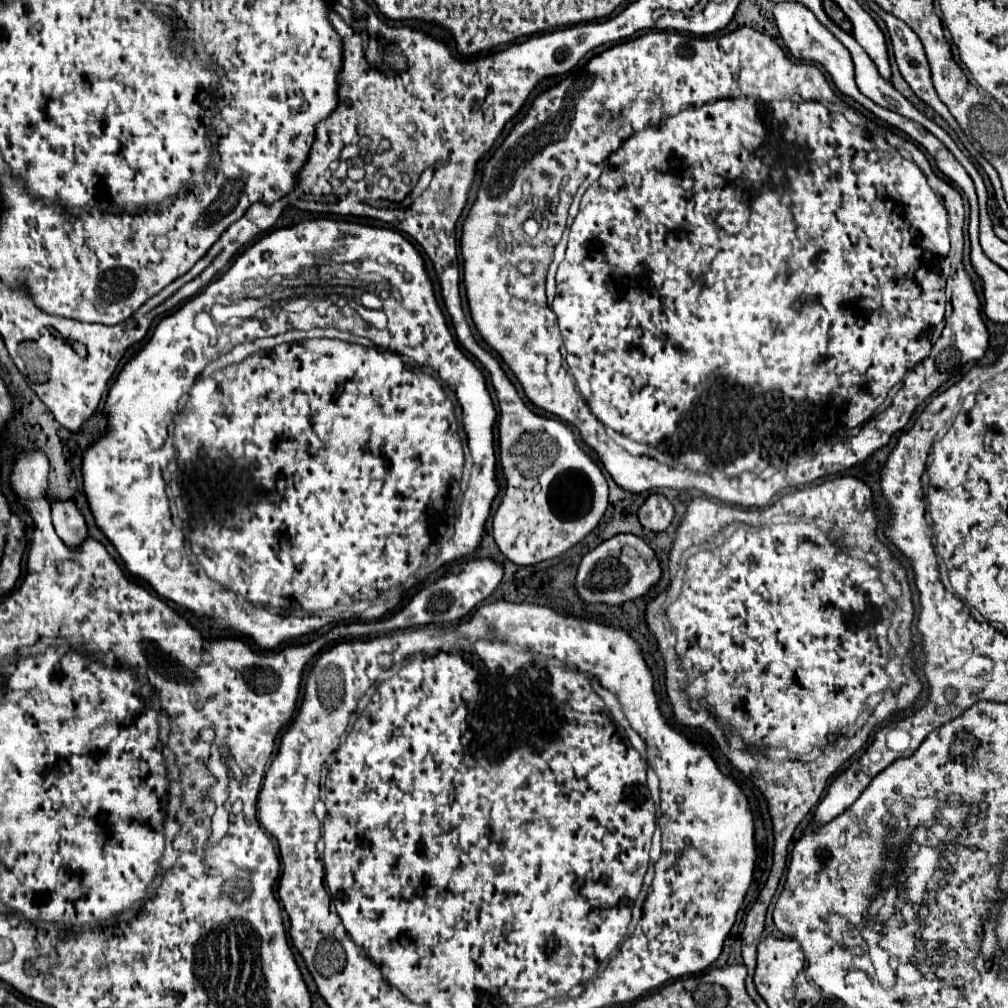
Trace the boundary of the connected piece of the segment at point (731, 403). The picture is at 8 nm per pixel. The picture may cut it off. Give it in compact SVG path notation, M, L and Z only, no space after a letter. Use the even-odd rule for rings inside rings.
M742 27L742 29L736 29L736 31L732 31L732 33L726 33L726 35L722 35L722 37L690 37L690 35L680 35L680 33L646 33L646 35L642 35L642 37L636 37L636 39L632 39L632 41L628 41L628 43L620 43L620 45L616 45L616 47L612 47L612 49L608 49L608 51L604 51L604 53L600 53L600 55L596 55L596 57L592 57L592 59L590 59L590 61L588 61L588 63L586 63L586 65L584 65L584 67L582 67L582 69L576 69L576 71L572 71L572 73L570 73L570 75L566 75L566 77L564 77L564 79L562 79L562 81L560 81L560 83L558 83L558 85L556 85L556 87L550 87L550 89L548 89L548 91L544 91L544 93L540 93L540 95L538 95L538 97L536 97L536 99L534 99L534 103L532 103L532 107L530 107L530 111L528 111L528 113L526 113L526 117L524 117L524 119L522 119L522 121L520 121L520 123L516 123L516 125L514 125L514 127L512 127L512 131L510 131L510 135L508 135L508 137L506 137L506 139L504 139L504 143L502 143L502 145L500 145L500 149L498 149L498 151L496 151L496 153L494 153L494 155L492 155L492 159L490 159L490 161L488 161L488 163L486 163L486 167L484 167L484 177L482 177L482 187L480 187L480 191L478 191L478 197L476 197L476 201L474 201L474 205L472 205L472 209L470 209L470 213L468 213L468 217L466 217L466 221L464 221L464 227L462 227L462 243L460 243L460 245L462 245L462 257L464 257L464 285L466 285L466 297L468 297L468 305L470 305L470 313L472 313L472 321L474 321L474 325L476 325L476 329L478 329L478 333L480 333L480 337L482 337L482 339L484 339L484 341L486 341L486 343L488 343L488 345L490 345L490 347L492 347L492 349L494 349L494 351L496 351L496 353L498 353L498 355L500 355L500 357L502 357L502 359L504 359L504 363L506 363L506 365L508 365L508 367L510 367L510 369L512 369L512 371L514 371L514 375L516 375L516 379L518 379L518 381L520 381L520 385L522 385L522 389L524 389L524 393L526 393L526 397L528 397L528 399L530 399L530 401L532 401L532 403L534 403L534 405L536 405L536 407L538 407L538 409L544 409L544 411L548 411L548 413L552 413L552 415L556 415L556 417L558 417L558 419L562 419L562 421L564 421L564 423L568 423L568 425L572 425L572 427L576 427L576 429L578 429L578 431L580 431L580 437L582 437L582 441L584 441L584 443L586 443L586 445L588 445L588 447L590 447L590 449L592 449L592 451L594 451L594 453L596 453L596 455L598 455L598 459L600 459L600 461L602 461L602 463L604 463L604 467L606 467L606 471L608 471L608 473L610 473L610 477L612 477L612 479L614 479L614 481L616 481L616 485L618 485L618 487L622 487L622 489L624 489L624 491L630 491L630 493L644 493L644 491L650 491L650 489L660 489L660 487L668 487L668 489L700 489L700 491L702 491L702 493L706 493L706 495L712 495L712 497L718 497L718 499L722 499L722 501L726 501L726 503L736 503L736 505L744 505L744 507L765 507L765 506L767 506L767 505L770 505L770 503L771 503L771 501L772 501L772 498L773 498L773 497L774 497L774 495L775 495L775 494L776 494L776 493L778 493L778 491L782 491L782 490L784 490L784 489L787 489L787 488L793 488L793 487L798 487L798 485L808 485L808 483L812 483L812 481L816 481L816 479L820 479L820 477L826 477L826 475L836 475L836 473L840 473L840 471L846 471L846 469L850 469L850 467L854 467L854 465L856 465L856 463L860 463L860 461L866 461L866 459L868 459L868 457L870 457L870 455L872 455L872 453L874 453L874 451L878 451L878 449L880 449L880 447L884 447L884 445L886 445L886 443L888 443L888 441L890 441L890 437L892 437L892 435L894 435L894 433L896 433L896 431L900 431L900 429L904 429L904 425L906 425L906 423L908 423L908 421L910 421L910 417L912 417L912 413L914 413L914 409L916 409L916 407L918 407L918 405L920 405L920 403L922 403L922 401L924 401L924 399L928 399L928 397L930 397L930 395L932 395L932 393L934 393L934 391L936 391L936 389L938 389L938 387L940 387L940 385L942 385L942 383L944 383L944 381L948 381L948 379L950 379L950 377L952 377L952 373L954 373L954 371L956 371L956 369L958 369L958 367L962 367L962 365L964 365L964 363L968 363L968 361L978 361L978 359L982 359L982 357L984 357L984 353L986 353L986 347L988 347L988 329L986 329L986 325L984 325L984 321L982 321L982 317L980 317L980 301L978 301L978 295L976 295L976 289L974 289L974 287L972 287L972 279L970 279L970 275L968 275L968 273L966 273L966 271L964 271L964 263L962 263L962 245L964 245L964 235L962 235L962 227L964 227L964 205L962 205L962 197L960 197L960 193L958 193L958 191L956 191L956 189L954 189L954 187L950 187L950 185L948 185L948 183L946 183L946 181L942 181L942 179L940 179L940 177L936 177L936 173L934 173L934 171L932 171L932 167L930 167L930 163L928 163L928 159L926 159L926 155L924 155L924 153L922 153L922 151L920 151L920 149L918 149L918 147L916 147L916 145L914 145L914 143L912 143L912 141L908 141L908 139L904 139L904 137L898 137L898 135L896 135L896 133L892 133L892 131L886 131L886 135L884 135L884 137L886 137L886 139L884 139L884 137L878 137L878 135L876 135L876 139L872 139L872 137L870 137L870 135L868 135L868 133L866 133L866 129L858 129L858 127L856 127L856 125L852 125L852 123L848 123L848 121L846 121L846 117L844 117L844 115L840 115L840 113L832 113L832 111L828 111L828 109L826 109L826 107L824 107L824 105L820 105L820 103L818 103L818 101L828 101L828 103L840 103L840 99L838 99L838 97L836 97L836 95L834 95L834 91L832 91L832 89L830 89L830 85L828 85L828 81L826 81L826 77L824 77L824 75L822 75L822 71L820 71L820 69L818 69L818 67L816 67L816 65L812 65L812 63L792 63L792 61L790 61L790 59L788 59L788 57L786 57L786 53L784 53L784 49L782 49L782 47L778 47L778 43L776 43L776 41L774 41L774 39L770 39L770 37L768 37L768 35L762 35L762 33L758 33L758 31L754 31L754 29L750 29L750 27ZM662 117L664 117L664 121L666 121L666 125L658 125L658 123L660 123L660 119L662 119ZM764 121L770 121L770 133L768 133L768 129L766 129L766 125L764 125ZM894 147L902 147L902 151L908 151L908 153L910 153L910 157L912 157L912 161L914 161L914 163L916 163L916 165L918 165L918 167L920 167L920 169L922 169L922 171L924 171L924 173L922 173L922 171L920 171L920 169L918 169L918 167L916 167L916 165L914 165L914 163L912 163L912 161L910 161L910 159L904 159L904 157L902 157L902 155L900 155L900 153L898 153L898 151L896 151L896 149L894 149ZM596 165L599 165L599 177L600 177L600 179L598 179L598 181L596 181L596 183L594 183L594 185L591 185L591 182L583 182L583 183L582 183L582 181L584 181L584 179L586 179L586 177L588 177L588 173L590 173L590 170L591 170L591 169L595 169L595 168L596 168ZM718 177L726 177L726 185L718 185ZM524 181L530 181L530 183L532 183L532 195L534 195L534 197L538 197L538 201L540 201L540 203L544 203L544 205L546 205L546 203L548 203L548 205L550 205L550 211L548 211L548 215L546 215L546 217L548 217L548 225L550 225L550 221L552 221L552 219L556 219L556 221L558 221L558 219L562 219L562 217L566 217L566 215L568 215L568 218L575 218L575 217L576 217L576 219L574 219L574 225L572 225L572 229L570 229L570 226L571 226L571 224L572 224L572 221L569 221L569 222L568 222L568 223L569 223L569 225L568 225L568 226L567 226L567 227L566 227L566 230L565 230L565 231L564 231L564 233L563 233L563 235L562 235L562 238L561 238L561 240L560 240L560 242L562 242L562 244L557 244L557 246L556 246L556 247L555 247L555 251L554 251L554 245L556 245L556 243L558 243L558 239L552 239L552 237L554 237L554 233L556 233L556 229L552 229L552 227L548 227L548 229L542 229L542 231L540 231L540 235L542 235L542 239L528 239L528 235L526 235L526 233L524 233L524 229L522 229L522 223L524 223L524 221L526 221L526 219L527 219L527 218L528 218L528 216L529 216L529 214L531 214L531 213L532 213L532 206L533 206L533 205L532 205L532 202L531 202L531 203L528 203L528 202L525 202L525 203L524 203L524 204L523 204L523 205L522 205L522 206L521 206L521 202L522 202L522 185L524 185ZM946 253L948 253L948 256L947 256L947 257L948 257L948 259L949 259L949 260L950 260L950 263L951 263L951 269L952 269L952 273L951 273L951 275L950 275L950 276L949 276L949 277L948 277L948 278L947 278L947 280L946 280L946 269L944 269L944 267L946 267ZM520 261L530 261L530 263L534 263L534 273L532 273L532 275L522 275L522 273L518 273L518 269L516 269L516 265L518 265L518 263L520 263ZM944 285L946 285L946 290L945 290L945 294L946 294L946 295L948 295L948 296L949 296L949 301L950 301L950 302L951 302L951 305L952 305L952 314L951 314L951 316L950 316L950 321L946 321L946 325L944 325L944 329L942 329L942 333L940 333L940 337L938 337L938 341L936 341L936 343L934 343L934 349L932 349L932 353L930 353L930 331L932 331L932 325L938 325L938 323L942 323L942 321L944 321L944 305L946 305L946 297L944 297ZM898 381L900 381L900 385L898 385L898 387L896 387L896 389L894 389L894 393L892 393L892 395L894 395L894 397L892 397L892 399L890 399L890 405L886 405L886 407L884 407L884 409L878 409L878 405L882 405L882 401L884 401L884 399L886 399L886 395L888 395L888 391L890 391L890 389L892 389L892 387L894 387L894 385L896 385L896 383L898 383ZM850 429L858 429L858 437L846 437L846 435L848 435L848 433L850 433ZM627 437L628 437L628 439L634 439L634 441L638 441L638 443L643 443L643 444L647 444L647 445L650 445L650 446L652 446L652 447L656 447L656 449L658 449L658 451L662 451L662 454L664 454L664 455L668 455L668 457L672 457L672 459L671 459L671 458L665 458L665 460L664 460L664 461L661 461L661 462L660 462L660 463L659 463L659 462L658 462L658 461L656 461L656 459L652 459L652 457L646 457L646 455L630 455L630 453L628 453L628 451L626 451L626 449L622 449L622 447L620 447L620 445L621 445L621 444L622 444L622 445L623 445L623 443L621 443L621 442L622 442L622 439L623 439L623 438L627 438ZM696 455L700 455L700 461L702 461L702 463L712 463L712 461L720 461L720 463L726 463L726 467L730 467L730 469L734 469L734 467L738 467L738 469L734 469L734 471L736 471L736 473L734 473L734 475L732 475L732 471L712 471L712 473L696 473L696 471L700 471L700 463L696 463L696 461L698 461L698 459L696 459Z

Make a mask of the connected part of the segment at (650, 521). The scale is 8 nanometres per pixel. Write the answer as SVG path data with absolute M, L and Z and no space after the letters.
M650 495L638 511L640 523L650 531L664 531L674 519L674 507L664 495Z

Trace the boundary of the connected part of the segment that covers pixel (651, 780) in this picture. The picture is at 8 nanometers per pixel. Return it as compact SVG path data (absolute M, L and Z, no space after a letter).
M648 770L647 772L647 783L648 791L650 791L650 797L654 801L657 811L659 813L659 804L660 804L660 789L659 789L659 778L654 773L653 770Z

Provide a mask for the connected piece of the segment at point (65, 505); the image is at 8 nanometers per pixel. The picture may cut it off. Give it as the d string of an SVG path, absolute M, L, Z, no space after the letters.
M72 499L52 501L52 521L58 537L68 547L78 547L88 537L84 517L80 515Z

